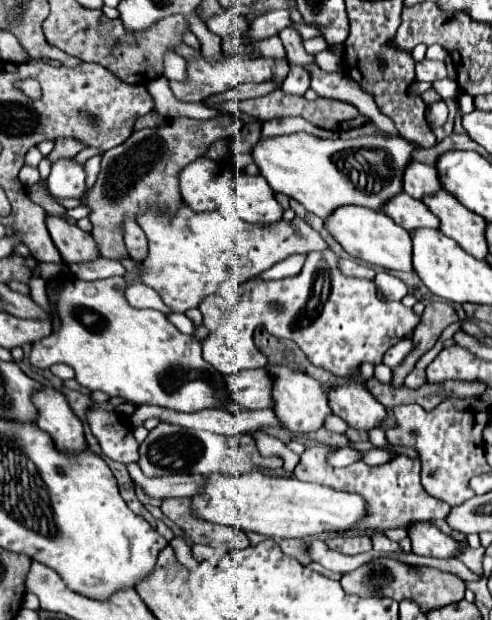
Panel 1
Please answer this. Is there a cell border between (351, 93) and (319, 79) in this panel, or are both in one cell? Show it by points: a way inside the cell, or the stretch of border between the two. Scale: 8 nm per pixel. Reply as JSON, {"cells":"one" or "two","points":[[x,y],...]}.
{"cells":"one","points":[[332,92]]}

